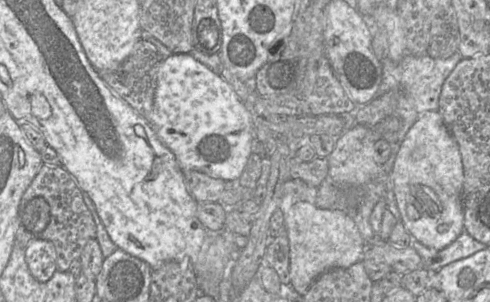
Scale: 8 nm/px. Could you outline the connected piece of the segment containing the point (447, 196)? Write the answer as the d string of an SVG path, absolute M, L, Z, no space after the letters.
M438 111L422 113L409 129L396 154L392 180L401 221L419 242L441 250L464 231L462 159Z

